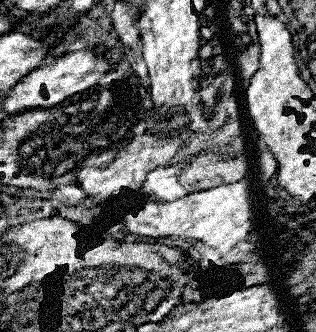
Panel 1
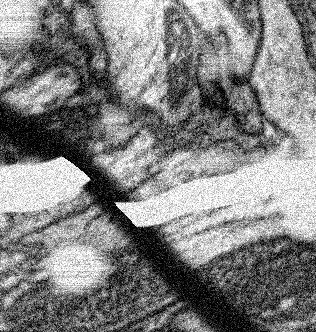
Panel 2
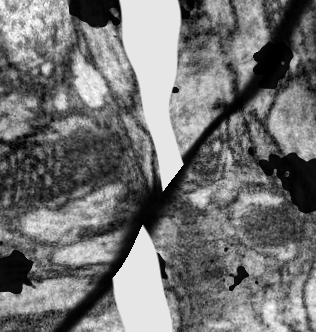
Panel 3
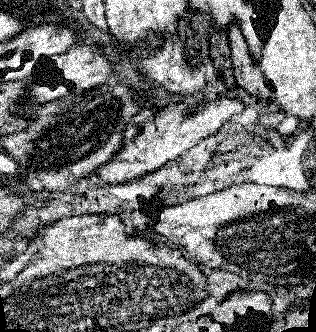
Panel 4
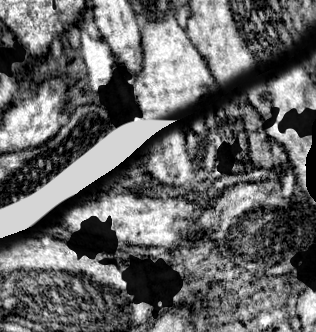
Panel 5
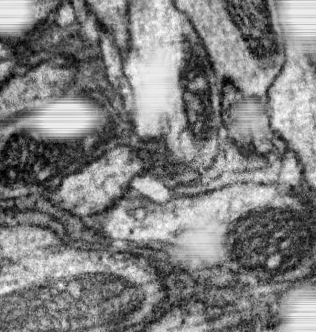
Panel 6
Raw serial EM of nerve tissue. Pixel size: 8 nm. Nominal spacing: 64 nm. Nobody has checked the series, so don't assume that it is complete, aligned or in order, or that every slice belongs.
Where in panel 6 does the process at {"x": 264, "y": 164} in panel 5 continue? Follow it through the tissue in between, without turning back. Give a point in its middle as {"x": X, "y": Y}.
{"x": 264, "y": 142}

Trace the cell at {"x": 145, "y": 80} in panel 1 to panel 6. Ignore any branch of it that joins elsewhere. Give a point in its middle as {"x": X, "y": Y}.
{"x": 112, "y": 58}

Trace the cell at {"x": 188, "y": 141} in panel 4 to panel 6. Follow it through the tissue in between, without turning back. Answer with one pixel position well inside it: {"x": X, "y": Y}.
{"x": 89, "y": 191}

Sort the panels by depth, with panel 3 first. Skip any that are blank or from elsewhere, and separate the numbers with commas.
3, 5, 6, 1, 2, 4

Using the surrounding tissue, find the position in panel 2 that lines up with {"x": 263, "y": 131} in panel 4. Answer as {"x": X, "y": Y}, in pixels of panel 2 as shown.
{"x": 247, "y": 137}

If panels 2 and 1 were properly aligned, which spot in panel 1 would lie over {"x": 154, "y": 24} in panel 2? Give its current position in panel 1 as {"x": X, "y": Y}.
{"x": 184, "y": 22}

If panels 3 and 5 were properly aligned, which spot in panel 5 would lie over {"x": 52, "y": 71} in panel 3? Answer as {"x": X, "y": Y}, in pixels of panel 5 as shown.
{"x": 63, "y": 69}

